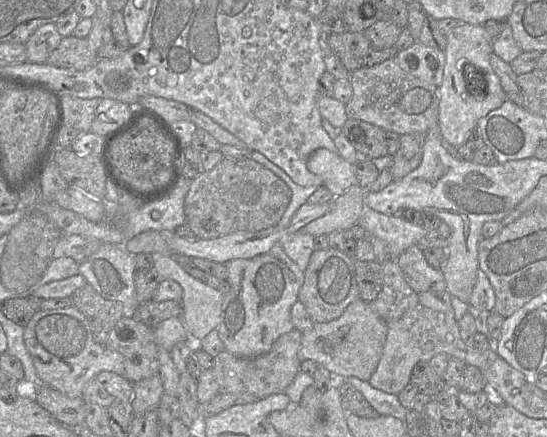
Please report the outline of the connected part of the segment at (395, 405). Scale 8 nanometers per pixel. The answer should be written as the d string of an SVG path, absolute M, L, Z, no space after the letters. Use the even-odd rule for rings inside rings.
M350 376L336 379L350 383L380 415L388 415L405 420L407 409L401 405L398 396L373 388L368 381Z

